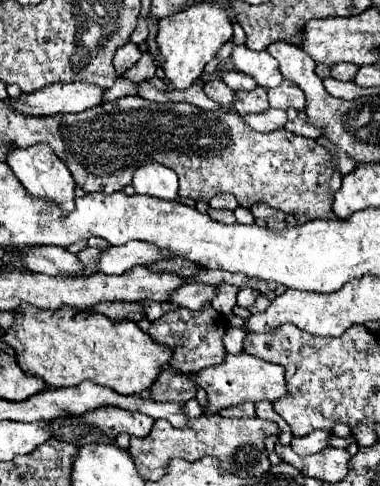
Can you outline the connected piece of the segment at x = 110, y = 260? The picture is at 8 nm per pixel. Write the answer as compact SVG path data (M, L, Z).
M130 241L120 247L108 247L100 253L100 261L96 261L96 269L100 273L120 275L136 265L150 265L154 261L164 259L166 253L160 253L154 245L148 245L144 241Z

